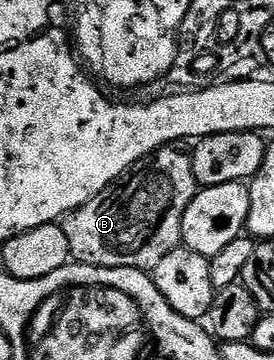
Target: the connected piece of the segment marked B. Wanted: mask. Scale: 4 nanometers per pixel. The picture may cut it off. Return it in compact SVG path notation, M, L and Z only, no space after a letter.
M167 146L157 148L151 156L135 164L121 180L111 184L96 198L84 206L69 212L61 221L64 234L68 234L70 255L79 264L91 264L97 268L140 268L152 270L172 250L182 244L184 210L200 190L198 179L194 176L191 153L181 152L181 147Z

